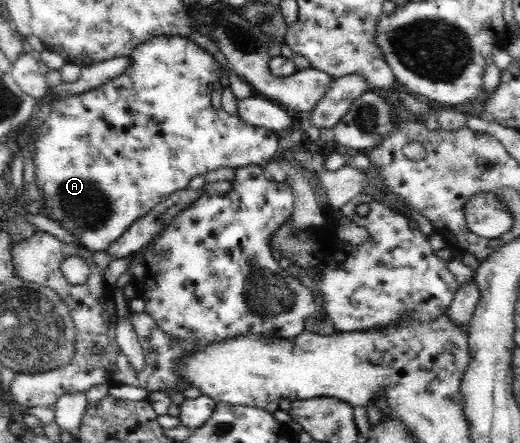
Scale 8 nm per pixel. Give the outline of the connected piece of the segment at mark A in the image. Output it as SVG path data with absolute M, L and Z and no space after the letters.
M158 35L151 39L145 40L143 43L137 44L127 56L127 65L125 69L118 73L112 80L84 92L79 96L72 96L58 100L50 101L50 116L37 129L34 135L33 160L36 168L37 190L41 194L41 202L43 202L43 212L46 216L56 222L60 228L66 230L78 243L78 248L88 250L90 252L106 251L116 241L116 238L123 234L130 223L137 219L140 213L143 213L164 195L172 194L181 188L188 187L189 181L196 175L206 175L211 170L220 168L244 168L248 164L265 166L270 160L277 155L279 149L280 135L265 130L264 128L254 127L246 124L239 116L228 116L224 110L215 112L211 105L210 82L221 81L224 76L222 64L216 60L207 49L201 47L196 41L189 37Z

